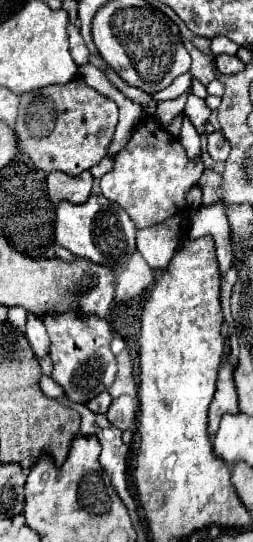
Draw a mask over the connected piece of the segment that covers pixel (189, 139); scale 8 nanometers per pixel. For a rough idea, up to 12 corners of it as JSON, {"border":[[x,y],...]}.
{"border":[[186,116],[178,140],[190,158],[200,158],[200,136]]}

